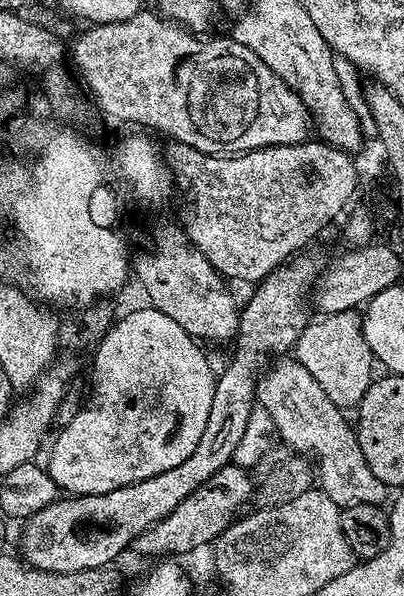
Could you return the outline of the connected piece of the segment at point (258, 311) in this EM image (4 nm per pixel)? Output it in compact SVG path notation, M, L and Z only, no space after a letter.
M298 254L267 274L252 289L253 297L240 309L235 333L237 353L216 377L211 414L207 418L203 438L191 458L171 470L165 470L163 474L155 474L155 478L143 478L107 494L73 496L65 498L69 500L57 500L54 504L53 501L46 503L39 514L29 517L23 524L19 552L29 567L40 571L73 572L112 565L112 560L128 544L129 547L136 545L145 530L167 518L179 502L183 502L189 494L195 494L207 478L219 474L219 470L232 461L247 430L247 422L251 422L259 374L266 371L271 358L296 349L298 338L311 322L311 293L323 275L323 263L317 256L305 255L309 254Z

